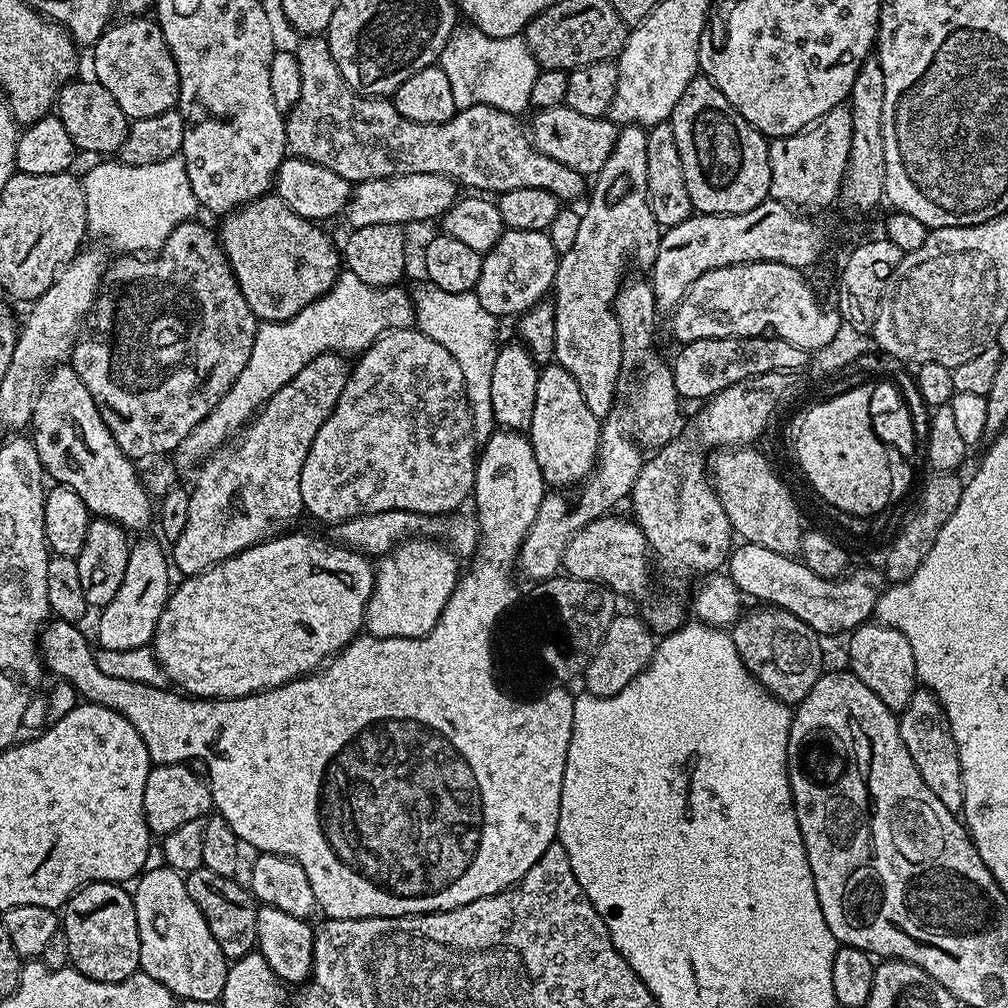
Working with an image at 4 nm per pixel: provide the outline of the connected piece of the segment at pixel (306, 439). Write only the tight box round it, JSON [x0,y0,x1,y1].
[170,352,350,577]

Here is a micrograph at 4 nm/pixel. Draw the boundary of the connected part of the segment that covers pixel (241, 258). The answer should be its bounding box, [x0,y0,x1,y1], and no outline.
[218,194,342,321]

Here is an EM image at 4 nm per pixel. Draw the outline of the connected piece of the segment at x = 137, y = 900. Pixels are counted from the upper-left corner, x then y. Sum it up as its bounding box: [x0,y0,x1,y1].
[132,867,230,1001]

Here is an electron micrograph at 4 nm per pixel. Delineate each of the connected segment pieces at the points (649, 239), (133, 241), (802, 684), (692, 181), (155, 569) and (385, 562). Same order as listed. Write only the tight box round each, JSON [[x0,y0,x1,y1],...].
[[554,124,662,422],[82,155,197,254],[730,606,825,706],[670,74,772,215],[99,539,170,652],[363,539,462,638]]

